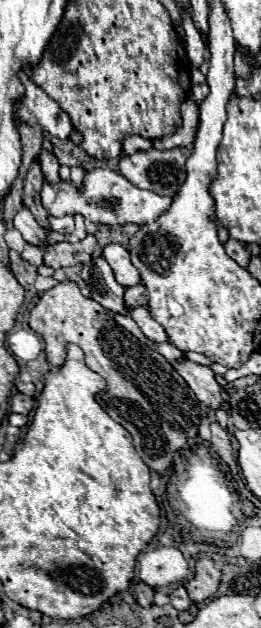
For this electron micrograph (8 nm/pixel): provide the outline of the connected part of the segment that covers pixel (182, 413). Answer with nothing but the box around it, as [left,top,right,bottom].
[30,280,198,472]

